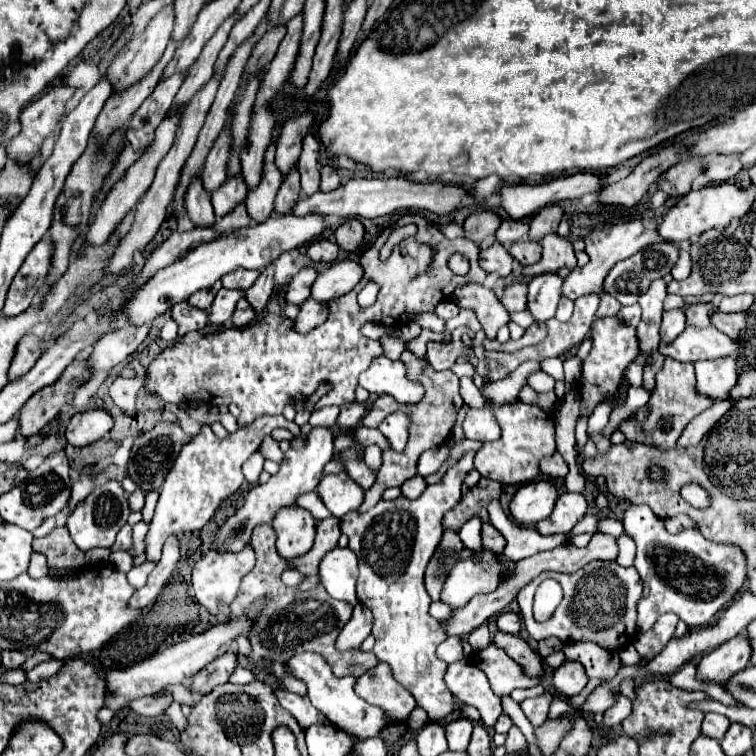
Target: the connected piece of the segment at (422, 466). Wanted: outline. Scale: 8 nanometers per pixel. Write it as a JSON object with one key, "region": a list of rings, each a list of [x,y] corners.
{"region":[[[447,444],[423,452],[421,458],[419,458],[419,462],[417,462],[417,474],[419,476],[435,474],[447,462],[447,458],[449,458],[449,446]]]}

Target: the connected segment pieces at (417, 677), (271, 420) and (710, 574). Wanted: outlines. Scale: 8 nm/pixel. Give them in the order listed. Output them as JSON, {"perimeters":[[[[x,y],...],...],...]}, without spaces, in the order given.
{"perimeters":[[[[465,452],[437,484],[425,488],[417,500],[401,504],[379,502],[365,514],[349,512],[341,518],[341,532],[349,536],[349,548],[359,558],[357,598],[373,612],[375,656],[391,666],[399,684],[403,684],[421,706],[429,720],[443,720],[455,710],[455,698],[443,676],[447,664],[435,654],[437,644],[447,636],[439,630],[439,620],[429,616],[431,598],[423,586],[425,568],[441,540],[441,518],[461,500],[465,476],[473,470],[475,452]]],[[[261,416],[251,426],[239,428],[237,432],[229,434],[223,440],[217,438],[209,426],[203,426],[201,432],[189,444],[183,446],[171,472],[167,474],[161,486],[155,516],[145,537],[147,560],[161,558],[161,548],[169,534],[183,534],[185,530],[201,530],[213,518],[217,506],[233,492],[237,492],[239,486],[243,484],[241,480],[243,462],[259,450],[263,438],[269,436],[271,430],[275,428],[285,428],[293,436],[299,434],[299,426],[295,422],[285,420],[283,416]]],[[[639,504],[627,506],[623,526],[637,544],[635,568],[643,580],[643,594],[637,604],[639,632],[651,630],[663,612],[675,612],[689,628],[705,628],[747,582],[747,558],[735,544],[711,542],[695,528],[669,534],[659,518]]]]}

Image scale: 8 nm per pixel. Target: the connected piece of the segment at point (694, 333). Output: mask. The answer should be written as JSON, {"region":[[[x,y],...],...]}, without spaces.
{"region":[[[687,326],[671,344],[661,341],[658,351],[665,357],[675,358],[679,362],[697,362],[707,358],[741,354],[737,350],[737,344],[733,344],[731,338],[727,338],[715,326],[707,326],[707,328]]]}

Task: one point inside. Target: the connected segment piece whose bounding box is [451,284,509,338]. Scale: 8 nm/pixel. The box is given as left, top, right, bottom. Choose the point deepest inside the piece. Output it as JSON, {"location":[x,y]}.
{"location":[492,314]}

